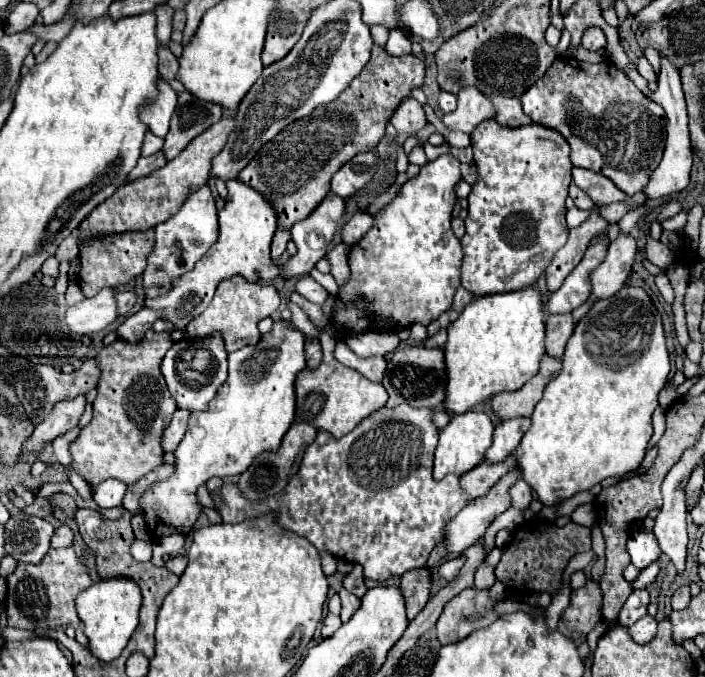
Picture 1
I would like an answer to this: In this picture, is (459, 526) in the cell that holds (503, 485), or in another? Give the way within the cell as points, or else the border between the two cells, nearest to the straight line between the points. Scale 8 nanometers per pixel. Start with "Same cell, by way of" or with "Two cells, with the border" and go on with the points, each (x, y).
Same cell, by way of (486, 511)

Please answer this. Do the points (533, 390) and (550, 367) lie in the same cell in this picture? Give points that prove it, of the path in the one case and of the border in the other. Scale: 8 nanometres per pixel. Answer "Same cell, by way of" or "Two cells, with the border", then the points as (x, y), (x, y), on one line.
Same cell, by way of (545, 376)

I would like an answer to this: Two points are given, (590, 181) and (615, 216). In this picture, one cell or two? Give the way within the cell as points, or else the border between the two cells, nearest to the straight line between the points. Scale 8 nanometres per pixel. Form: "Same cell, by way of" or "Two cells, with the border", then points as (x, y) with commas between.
Two cells, with the border (596, 207), (607, 206), (615, 203), (627, 204)

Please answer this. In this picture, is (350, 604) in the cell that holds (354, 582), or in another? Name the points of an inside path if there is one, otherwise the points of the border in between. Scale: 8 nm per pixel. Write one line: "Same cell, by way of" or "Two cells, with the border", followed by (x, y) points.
Two cells, with the border (343, 587), (345, 587), (349, 592), (351, 592), (351, 594), (357, 596), (357, 598), (362, 599)

